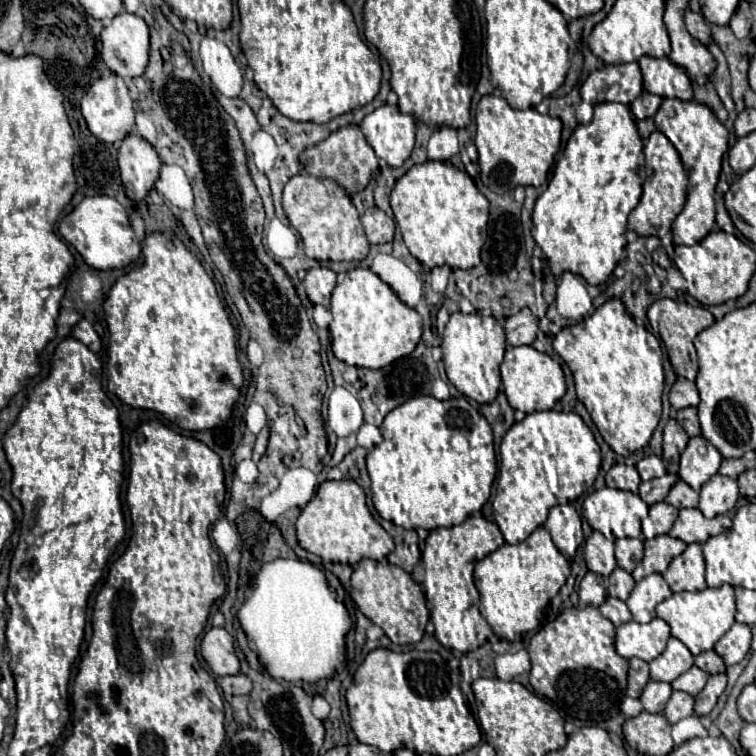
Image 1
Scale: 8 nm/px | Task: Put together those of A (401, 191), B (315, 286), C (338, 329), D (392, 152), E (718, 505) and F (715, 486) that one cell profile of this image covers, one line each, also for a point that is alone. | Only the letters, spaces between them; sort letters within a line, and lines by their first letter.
A
B
C
D
E F

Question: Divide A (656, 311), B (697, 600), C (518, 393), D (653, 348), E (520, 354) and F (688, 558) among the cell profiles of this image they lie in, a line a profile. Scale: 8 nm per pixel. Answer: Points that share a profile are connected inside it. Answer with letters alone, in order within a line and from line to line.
A
B
C E
D
F

